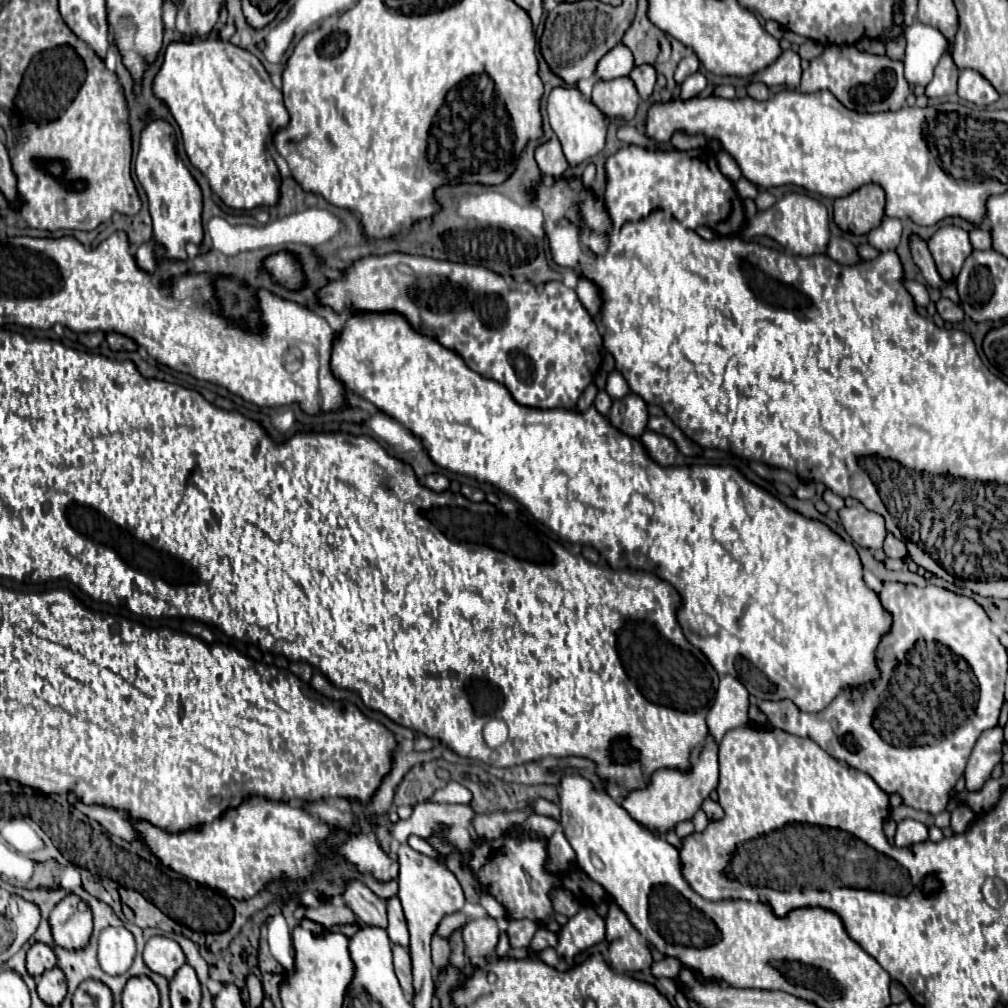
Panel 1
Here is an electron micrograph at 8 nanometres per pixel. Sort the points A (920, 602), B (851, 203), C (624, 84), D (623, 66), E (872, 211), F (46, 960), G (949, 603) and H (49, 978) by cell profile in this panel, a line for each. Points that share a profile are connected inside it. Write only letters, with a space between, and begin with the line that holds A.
A G
B E
C
D
F
H

